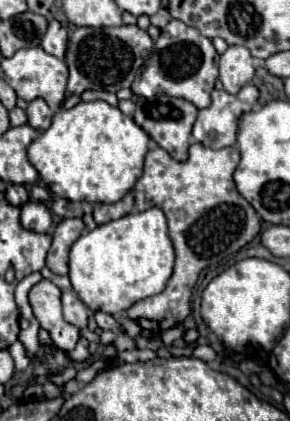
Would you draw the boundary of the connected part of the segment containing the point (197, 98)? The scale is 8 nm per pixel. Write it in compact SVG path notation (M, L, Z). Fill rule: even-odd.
M173 19L165 29L161 29L161 37L153 43L153 51L145 63L145 69L131 85L131 91L139 97L181 97L191 101L197 109L203 109L211 105L211 91L219 77L217 63L219 53L215 51L213 41L201 35L197 29L187 27L183 21Z

